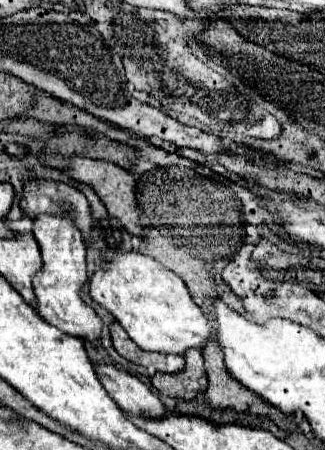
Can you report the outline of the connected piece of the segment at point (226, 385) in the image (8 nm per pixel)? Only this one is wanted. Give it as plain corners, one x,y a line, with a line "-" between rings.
214,324
214,329
208,339
208,345
204,349
204,363
206,363
206,373
208,373
208,389
206,389
206,399
208,399
208,405
212,409
232,409
232,411
240,411
240,413
250,413
250,415
256,415
256,417
268,417
272,419
280,429
288,431
288,433
294,433
298,429
296,421
292,417
286,417
284,413
280,413
276,407
272,407
270,403
266,403
264,399
260,399
258,395
250,393
248,389
240,387
238,381
234,381
230,377
230,373
226,371
224,363
222,363
222,351
218,347
218,341
215,337
215,332
217,331
217,324

